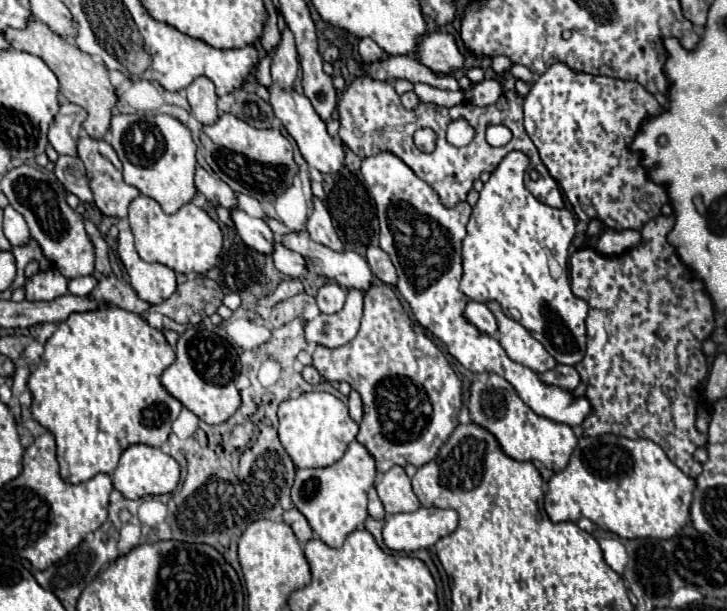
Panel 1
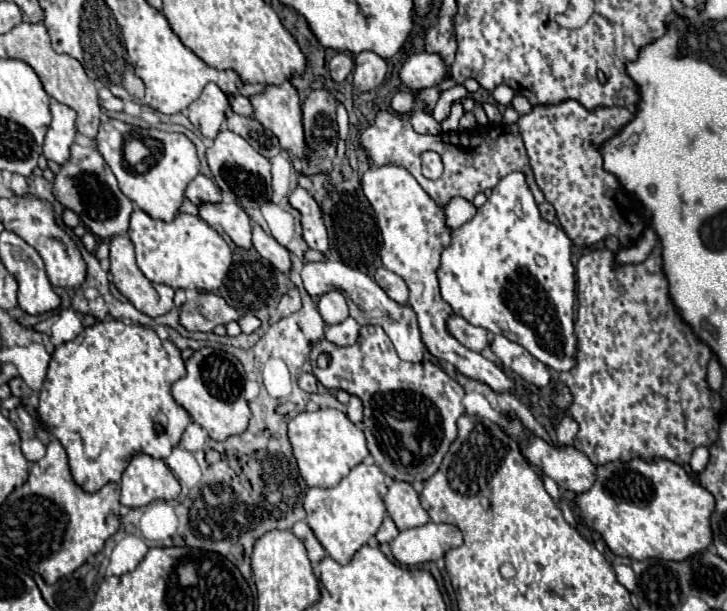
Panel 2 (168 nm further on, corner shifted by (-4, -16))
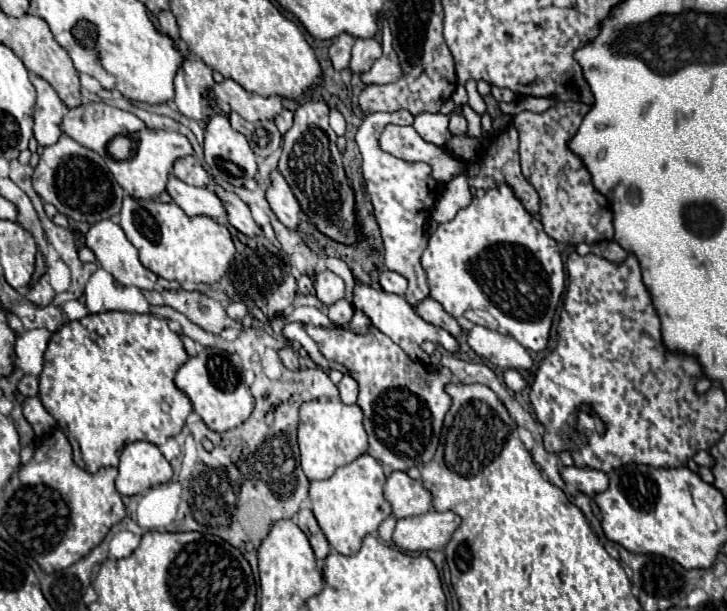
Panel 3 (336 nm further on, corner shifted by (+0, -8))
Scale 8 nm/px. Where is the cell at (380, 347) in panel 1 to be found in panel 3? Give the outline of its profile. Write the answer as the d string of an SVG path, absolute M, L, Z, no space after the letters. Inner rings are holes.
M293 322L283 328L283 336L287 340L297 340L309 352L309 358L323 370L337 368L357 380L357 404L363 410L369 454L383 464L385 472L407 472L415 464L421 468L433 458L443 418L451 408L451 396L445 392L445 386L453 380L451 370L439 368L435 372L413 362L391 338L373 326L363 334L355 334L345 328L323 328Z

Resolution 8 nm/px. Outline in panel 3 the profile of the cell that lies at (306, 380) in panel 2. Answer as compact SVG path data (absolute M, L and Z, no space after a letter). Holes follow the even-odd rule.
M283 348L283 350L279 350L279 358L281 358L281 362L285 364L285 368L289 368L289 370L293 370L293 372L299 370L299 356L297 356L295 350Z

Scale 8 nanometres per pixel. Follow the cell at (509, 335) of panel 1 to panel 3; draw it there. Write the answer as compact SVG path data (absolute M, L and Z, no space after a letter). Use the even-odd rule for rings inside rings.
M473 326L473 330L467 332L467 338L469 338L469 346L481 358L493 362L495 366L515 368L515 370L529 370L533 366L533 358L529 356L529 350L523 348L511 336L499 334L485 326Z

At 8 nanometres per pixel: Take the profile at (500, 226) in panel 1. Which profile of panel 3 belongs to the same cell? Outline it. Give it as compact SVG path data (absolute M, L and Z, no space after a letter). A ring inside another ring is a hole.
M501 184L487 190L483 198L473 198L473 202L451 222L439 224L439 228L429 236L429 246L421 256L421 264L427 272L431 298L451 316L467 318L473 324L509 334L527 350L543 352L547 348L553 316L565 290L565 270L557 242L547 236L541 220L525 210L511 186Z

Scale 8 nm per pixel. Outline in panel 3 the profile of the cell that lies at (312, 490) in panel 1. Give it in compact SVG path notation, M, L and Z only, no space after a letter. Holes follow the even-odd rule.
M363 454L351 464L341 466L329 480L311 482L309 486L311 512L333 550L345 556L357 554L361 548L361 540L367 534L373 534L377 526L387 516L391 516L391 506L383 496L383 484L385 484L383 468L369 454Z

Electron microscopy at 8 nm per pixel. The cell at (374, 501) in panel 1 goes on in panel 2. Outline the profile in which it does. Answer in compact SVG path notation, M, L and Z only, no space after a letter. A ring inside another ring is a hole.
M387 516L385 520L383 520L383 524L381 524L381 528L379 528L379 532L377 532L377 540L381 542L381 544L389 544L395 536L399 534L399 530L397 530L397 526L395 526L395 522Z

